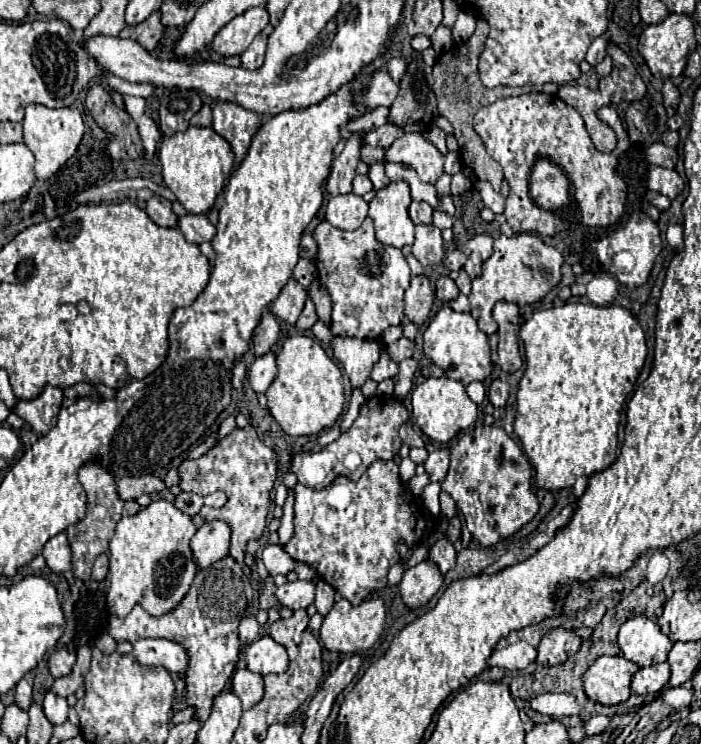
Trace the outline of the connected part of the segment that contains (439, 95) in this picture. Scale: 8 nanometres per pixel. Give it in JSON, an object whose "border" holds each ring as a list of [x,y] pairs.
{"border":[[[480,18],[478,26],[476,26],[476,32],[472,34],[472,38],[468,42],[444,52],[436,60],[436,64],[434,64],[435,82],[433,90],[436,100],[438,100],[438,114],[448,118],[450,124],[454,126],[454,136],[456,136],[458,144],[460,144],[462,162],[466,166],[474,168],[478,180],[488,180],[492,184],[492,188],[496,192],[500,192],[500,184],[504,180],[502,166],[488,156],[488,152],[484,150],[484,144],[480,142],[480,136],[472,128],[472,118],[474,118],[476,110],[482,108],[482,82],[478,78],[478,58],[480,52],[484,50],[484,42],[488,38],[488,32],[490,32],[488,22]]]}

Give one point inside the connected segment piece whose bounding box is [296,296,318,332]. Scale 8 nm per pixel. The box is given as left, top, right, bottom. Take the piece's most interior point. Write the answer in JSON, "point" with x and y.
{"point":[308,317]}

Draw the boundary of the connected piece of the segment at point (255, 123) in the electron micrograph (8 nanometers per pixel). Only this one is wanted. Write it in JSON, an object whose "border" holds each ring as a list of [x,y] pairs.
{"border":[[[218,102],[212,110],[212,116],[214,116],[214,122],[212,122],[214,130],[230,142],[232,152],[236,154],[234,166],[238,166],[250,148],[252,136],[260,128],[262,116],[256,112],[244,110],[234,102]]]}

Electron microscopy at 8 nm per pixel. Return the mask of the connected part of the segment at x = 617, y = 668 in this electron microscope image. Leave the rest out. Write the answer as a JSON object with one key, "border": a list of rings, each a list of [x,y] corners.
{"border":[[[600,656],[584,674],[584,692],[590,700],[602,702],[604,706],[626,702],[630,696],[630,680],[636,670],[638,670],[638,666],[630,660],[626,660],[624,656]]]}

